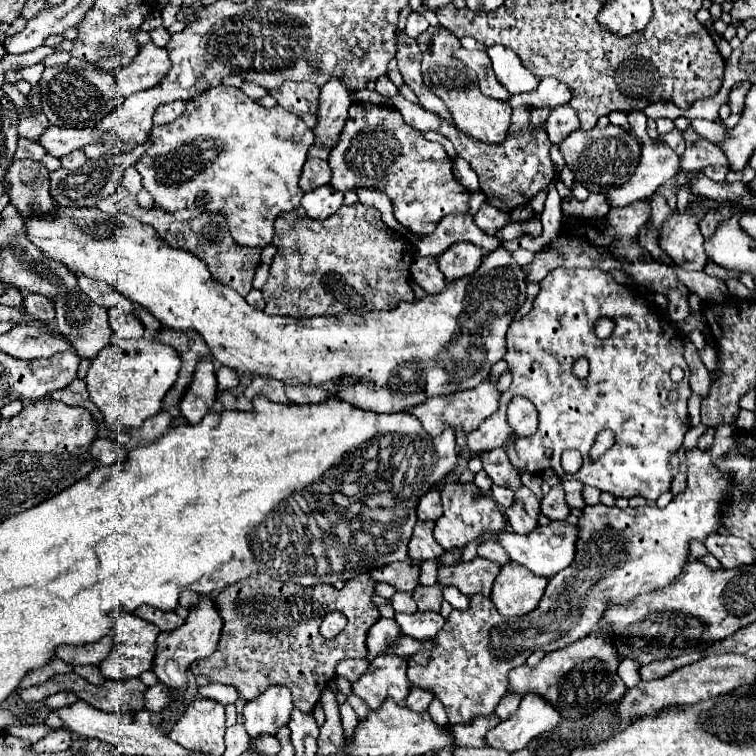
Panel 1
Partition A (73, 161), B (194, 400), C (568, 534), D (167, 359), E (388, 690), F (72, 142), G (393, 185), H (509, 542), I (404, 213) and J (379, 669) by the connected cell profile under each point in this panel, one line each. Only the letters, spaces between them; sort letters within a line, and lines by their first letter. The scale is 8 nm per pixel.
A
B
C H
D
E J
F
G I

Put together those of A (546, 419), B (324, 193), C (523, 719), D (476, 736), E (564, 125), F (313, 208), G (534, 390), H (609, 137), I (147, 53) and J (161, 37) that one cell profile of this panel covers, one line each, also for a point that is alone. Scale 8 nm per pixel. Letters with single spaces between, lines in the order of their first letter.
A G
B F
C
D
E
H
I
J

